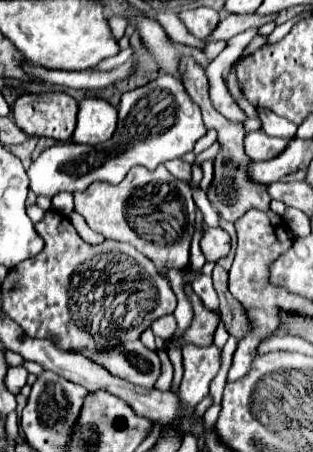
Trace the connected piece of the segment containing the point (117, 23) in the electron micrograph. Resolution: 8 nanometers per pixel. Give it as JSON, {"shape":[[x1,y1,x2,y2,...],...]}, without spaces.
{"shape":[[111,17,108,22,115,39,119,40,120,38,122,38,127,28,127,22,120,17]]}

